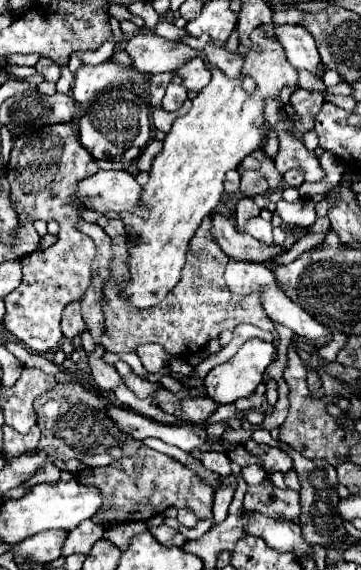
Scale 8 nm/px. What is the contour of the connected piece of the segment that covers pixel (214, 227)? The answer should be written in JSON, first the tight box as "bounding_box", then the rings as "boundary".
{"bounding_box":[211,214,281,262],"boundary":[[[223,214],[211,216],[211,238],[233,260],[265,262],[267,258],[281,252],[281,246],[265,246],[265,244],[257,242],[253,236],[237,232],[233,226],[233,220]]]}

